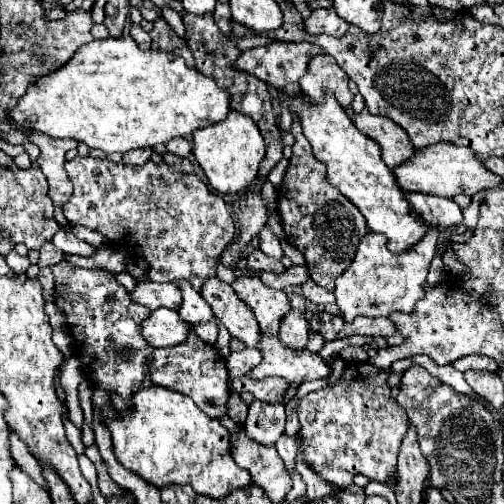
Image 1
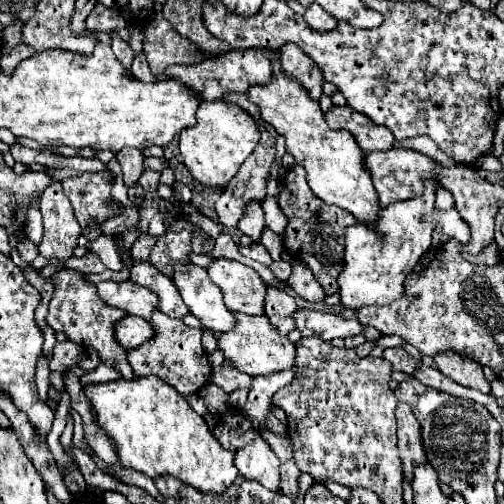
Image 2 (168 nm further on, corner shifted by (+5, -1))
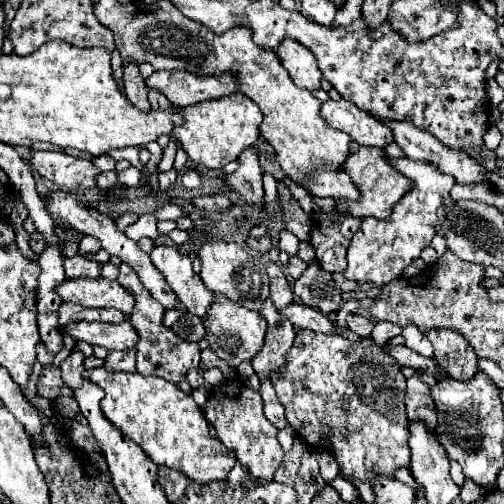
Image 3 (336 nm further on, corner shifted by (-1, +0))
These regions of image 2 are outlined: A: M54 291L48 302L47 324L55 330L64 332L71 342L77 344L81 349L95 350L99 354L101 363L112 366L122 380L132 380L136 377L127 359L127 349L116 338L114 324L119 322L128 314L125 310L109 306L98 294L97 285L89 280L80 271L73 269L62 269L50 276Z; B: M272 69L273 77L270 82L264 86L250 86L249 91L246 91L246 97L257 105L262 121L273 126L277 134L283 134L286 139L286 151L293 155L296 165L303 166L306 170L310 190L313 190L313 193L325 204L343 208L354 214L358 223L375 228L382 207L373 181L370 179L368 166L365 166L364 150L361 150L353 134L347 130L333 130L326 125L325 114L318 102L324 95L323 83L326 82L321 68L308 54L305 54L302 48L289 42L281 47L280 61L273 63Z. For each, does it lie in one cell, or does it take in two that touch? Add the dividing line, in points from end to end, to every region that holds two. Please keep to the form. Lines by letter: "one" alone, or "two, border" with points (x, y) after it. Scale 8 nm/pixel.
A: one
B: two, border (280, 61), (281, 68), (298, 81), (308, 91), (309, 95), (317, 101)

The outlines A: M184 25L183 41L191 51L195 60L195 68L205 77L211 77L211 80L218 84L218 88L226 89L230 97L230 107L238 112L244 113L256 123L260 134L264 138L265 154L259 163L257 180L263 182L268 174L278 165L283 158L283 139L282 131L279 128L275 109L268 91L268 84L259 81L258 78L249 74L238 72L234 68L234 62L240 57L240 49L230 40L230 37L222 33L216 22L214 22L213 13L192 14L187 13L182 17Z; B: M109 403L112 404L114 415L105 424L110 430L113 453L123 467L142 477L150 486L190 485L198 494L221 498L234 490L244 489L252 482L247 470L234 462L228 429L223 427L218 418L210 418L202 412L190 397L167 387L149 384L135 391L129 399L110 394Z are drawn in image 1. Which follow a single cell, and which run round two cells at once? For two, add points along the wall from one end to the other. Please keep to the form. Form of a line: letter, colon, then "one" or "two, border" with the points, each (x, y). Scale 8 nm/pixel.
A: one
B: one

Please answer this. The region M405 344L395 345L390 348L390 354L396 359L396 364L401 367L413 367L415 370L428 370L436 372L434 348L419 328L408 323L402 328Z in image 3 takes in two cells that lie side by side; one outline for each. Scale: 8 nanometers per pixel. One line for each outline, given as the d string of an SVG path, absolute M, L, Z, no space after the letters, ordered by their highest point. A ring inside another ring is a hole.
M408 323L405 328L402 328L402 335L405 338L405 346L408 349L415 350L419 355L424 357L434 358L433 345L414 324Z
M405 344L395 345L390 348L390 354L396 359L396 364L401 367L413 367L415 370L428 370L436 372L436 362L434 358L419 355L415 350L408 349Z

